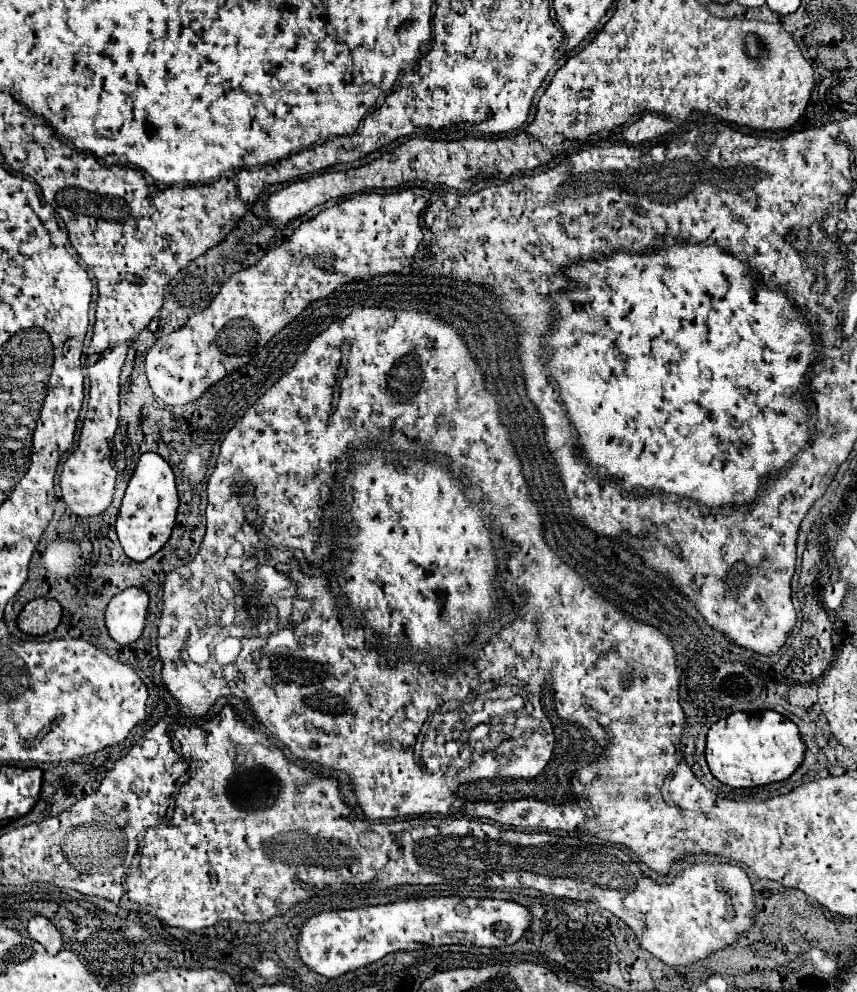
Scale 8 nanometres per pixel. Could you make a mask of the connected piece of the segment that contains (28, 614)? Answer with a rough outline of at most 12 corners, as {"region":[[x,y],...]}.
{"region":[[33,599],[17,625],[27,635],[51,633],[61,621],[55,599]]}

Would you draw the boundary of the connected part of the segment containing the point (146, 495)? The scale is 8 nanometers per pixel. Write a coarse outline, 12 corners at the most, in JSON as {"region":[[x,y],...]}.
{"region":[[143,453],[115,529],[145,561],[169,539],[177,487],[169,463]]}

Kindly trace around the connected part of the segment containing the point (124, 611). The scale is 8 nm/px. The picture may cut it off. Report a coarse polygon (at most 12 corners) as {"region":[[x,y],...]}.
{"region":[[129,587],[105,613],[109,635],[131,645],[145,629],[149,595]]}

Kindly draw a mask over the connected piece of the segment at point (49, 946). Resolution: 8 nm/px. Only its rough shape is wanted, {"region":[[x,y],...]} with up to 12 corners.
{"region":[[43,915],[27,925],[27,935],[49,955],[61,951],[59,929]]}

